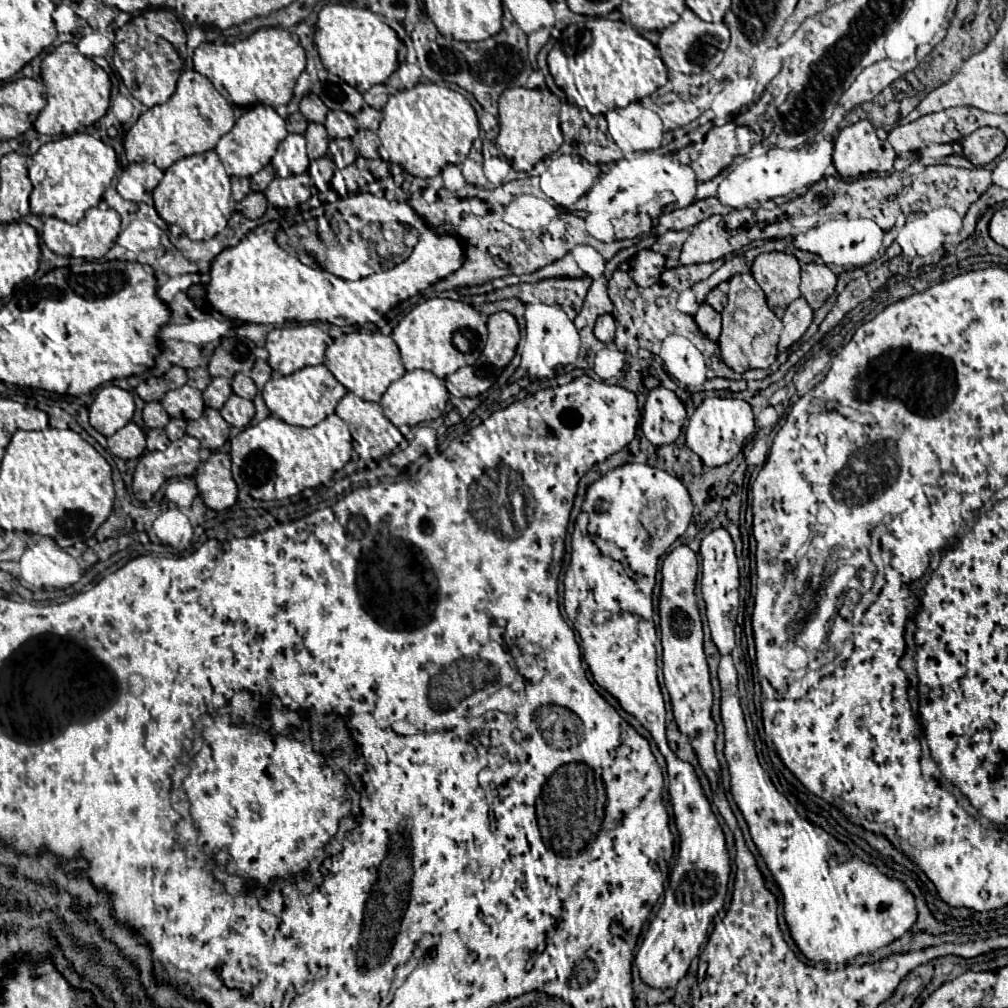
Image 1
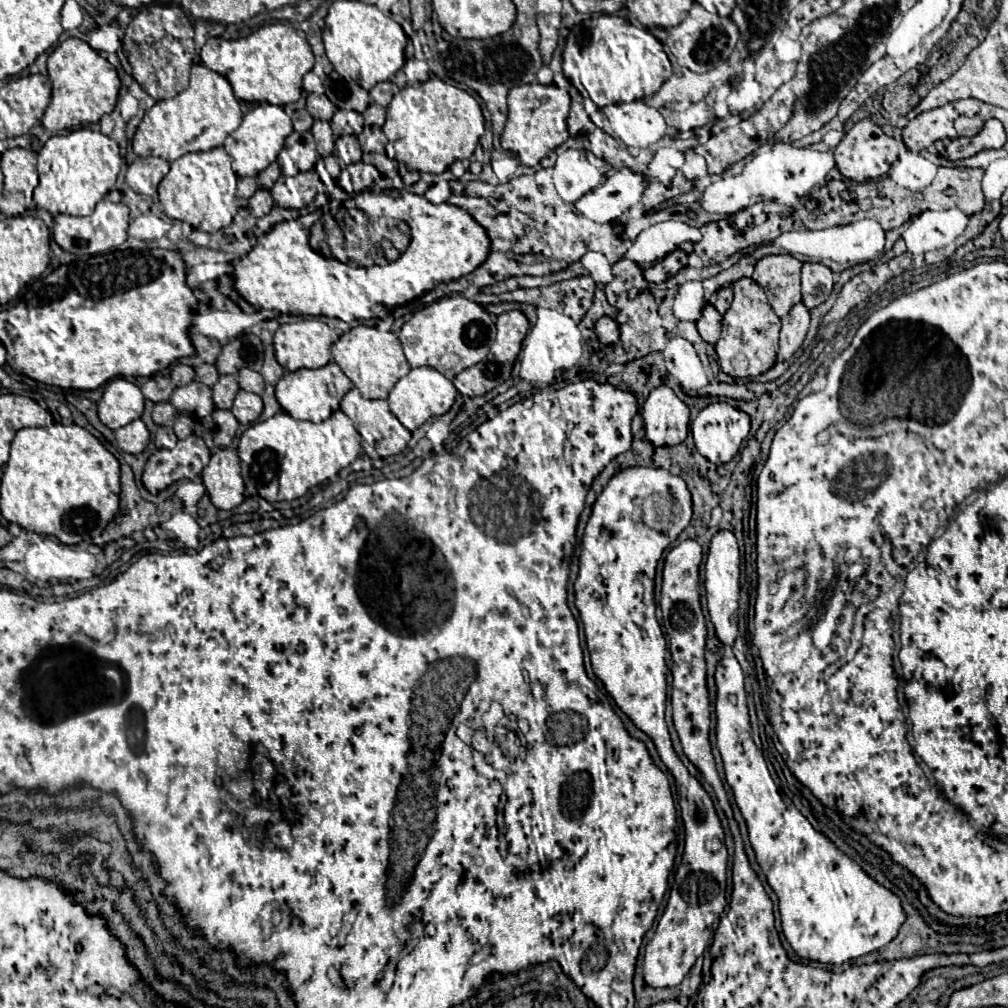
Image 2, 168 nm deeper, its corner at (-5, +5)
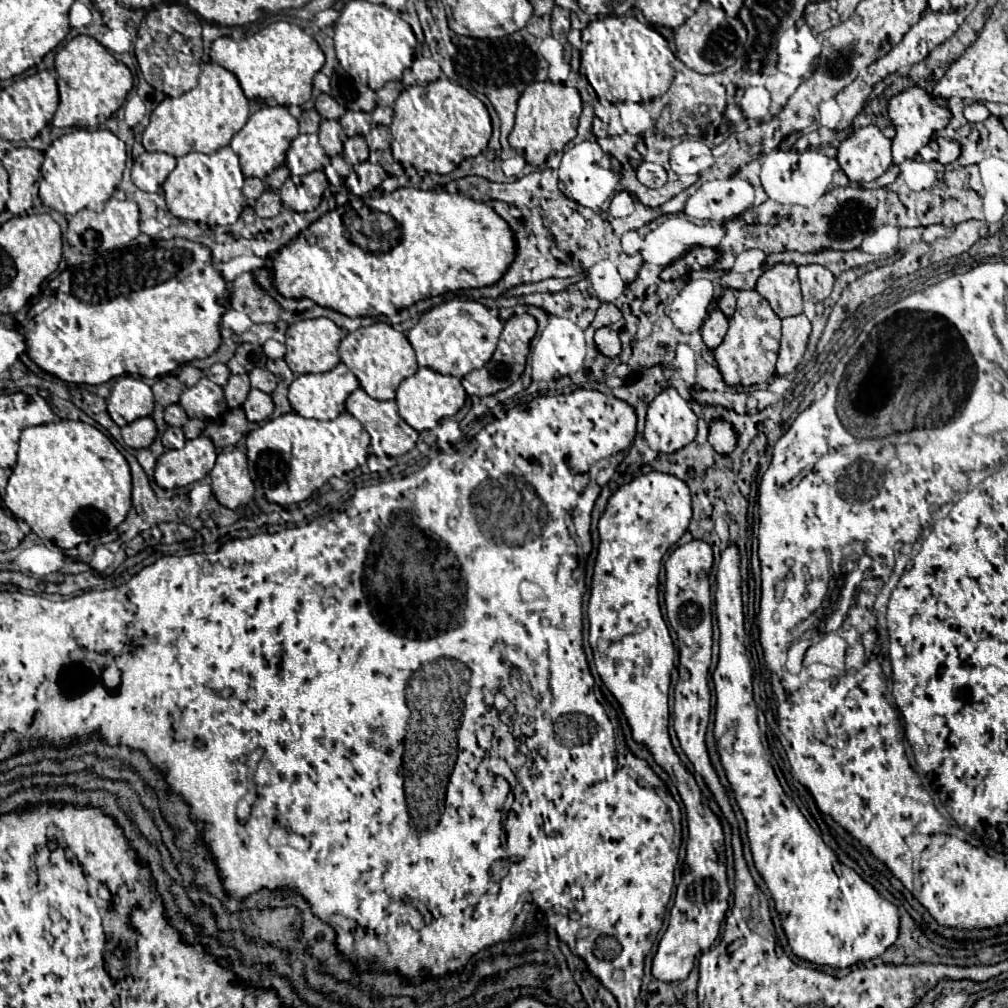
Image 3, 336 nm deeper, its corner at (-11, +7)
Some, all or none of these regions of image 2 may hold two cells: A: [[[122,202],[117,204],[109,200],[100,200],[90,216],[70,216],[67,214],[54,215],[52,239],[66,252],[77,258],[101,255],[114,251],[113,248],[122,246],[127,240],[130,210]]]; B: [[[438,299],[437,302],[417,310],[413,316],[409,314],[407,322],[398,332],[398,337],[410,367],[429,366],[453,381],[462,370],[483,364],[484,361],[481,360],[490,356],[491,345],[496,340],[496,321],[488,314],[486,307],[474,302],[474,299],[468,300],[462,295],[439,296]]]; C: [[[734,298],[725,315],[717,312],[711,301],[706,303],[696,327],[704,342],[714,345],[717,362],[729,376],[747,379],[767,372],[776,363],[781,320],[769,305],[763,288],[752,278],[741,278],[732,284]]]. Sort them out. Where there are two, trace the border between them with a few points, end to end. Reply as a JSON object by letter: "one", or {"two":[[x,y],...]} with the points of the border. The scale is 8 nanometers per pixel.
{"A":"one","B":"one","C":{"two":[[723,315],[720,334],[714,345]]}}

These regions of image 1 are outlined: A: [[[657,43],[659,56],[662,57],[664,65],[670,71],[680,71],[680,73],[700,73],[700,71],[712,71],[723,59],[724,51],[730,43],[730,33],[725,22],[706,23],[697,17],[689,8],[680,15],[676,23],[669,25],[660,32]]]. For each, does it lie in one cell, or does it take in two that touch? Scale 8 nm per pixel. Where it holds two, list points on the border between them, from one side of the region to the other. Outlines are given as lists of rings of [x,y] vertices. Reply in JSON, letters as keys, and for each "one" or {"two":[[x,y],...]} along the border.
{"A":"one"}

